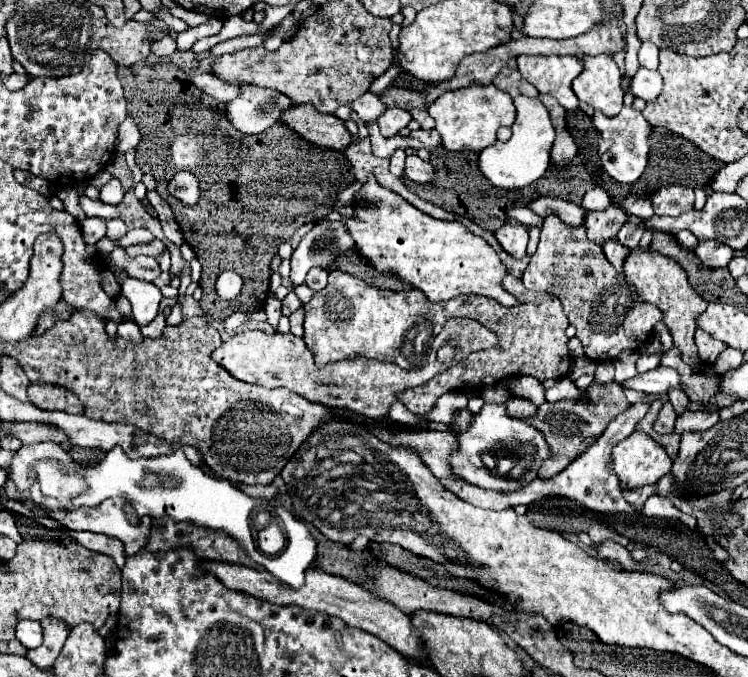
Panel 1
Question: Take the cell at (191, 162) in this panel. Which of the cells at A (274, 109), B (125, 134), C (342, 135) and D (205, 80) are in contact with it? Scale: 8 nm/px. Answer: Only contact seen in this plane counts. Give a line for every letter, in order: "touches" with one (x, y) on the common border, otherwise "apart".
A: touches (238, 132)
B: touches (137, 128)
C: touches (306, 140)
D: touches (205, 93)

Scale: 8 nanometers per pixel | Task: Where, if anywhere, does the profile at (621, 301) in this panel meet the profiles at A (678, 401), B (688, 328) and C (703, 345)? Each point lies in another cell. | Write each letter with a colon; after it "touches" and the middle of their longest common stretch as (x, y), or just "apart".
A: apart
B: touches (640, 300)
C: apart

